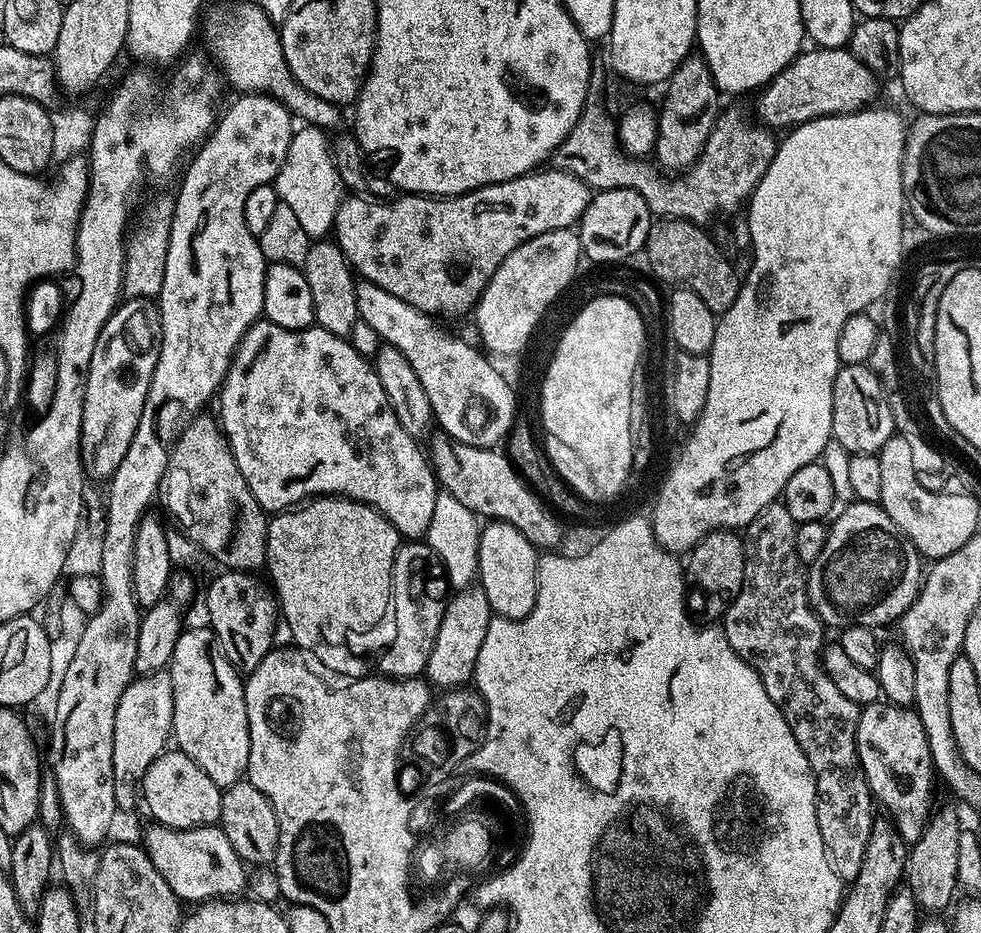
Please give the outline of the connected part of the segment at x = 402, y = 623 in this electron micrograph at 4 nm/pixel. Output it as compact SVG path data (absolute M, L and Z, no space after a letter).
M424 542L401 543L392 567L392 609L396 633L394 642L379 657L381 673L392 678L417 677L427 669L434 642L438 638L438 626L442 626L448 588L450 581L444 564L434 549Z

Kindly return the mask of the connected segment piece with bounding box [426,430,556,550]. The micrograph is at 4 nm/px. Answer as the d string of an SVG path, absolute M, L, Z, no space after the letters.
M443 430L428 440L426 452L430 457L433 472L439 487L453 496L463 506L481 517L488 516L493 521L510 523L528 540L540 540L540 550L552 550L552 540L556 540L556 528L544 520L549 509L545 507L539 496L524 483L523 476L512 466L503 451L492 448L475 448L469 444L458 442Z

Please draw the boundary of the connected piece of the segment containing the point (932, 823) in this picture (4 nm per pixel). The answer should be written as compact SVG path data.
M938 812L929 819L923 834L909 849L906 886L911 890L919 909L936 912L945 907L946 910L951 905L954 890L958 888L957 852L961 835L957 818Z

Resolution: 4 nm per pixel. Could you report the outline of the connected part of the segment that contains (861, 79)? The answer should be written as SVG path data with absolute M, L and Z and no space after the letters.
M813 47L813 52L801 51L792 63L784 67L763 89L760 98L760 117L765 125L773 129L791 129L808 120L817 120L819 116L838 116L845 112L858 112L877 103L876 95L880 92L877 73L872 71L847 47Z

